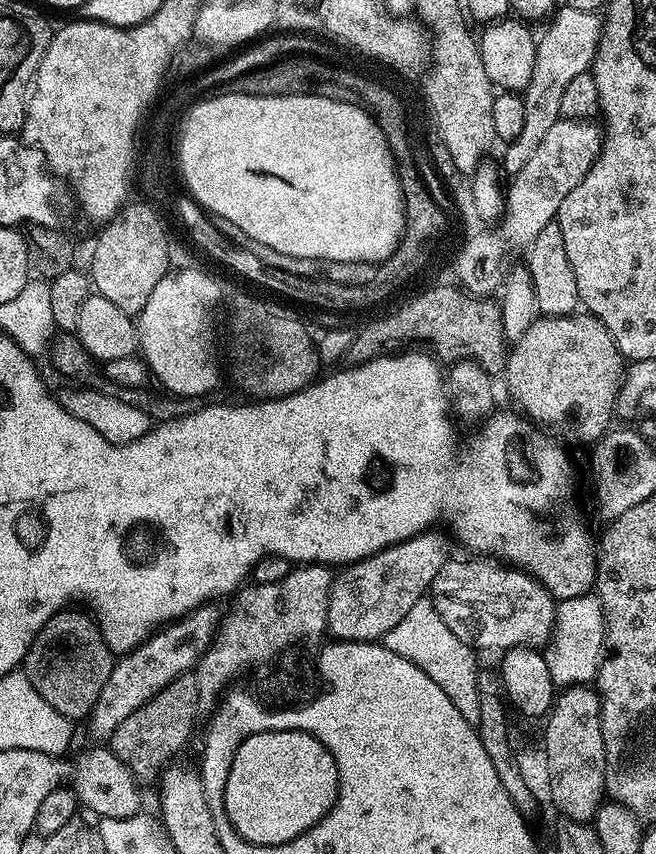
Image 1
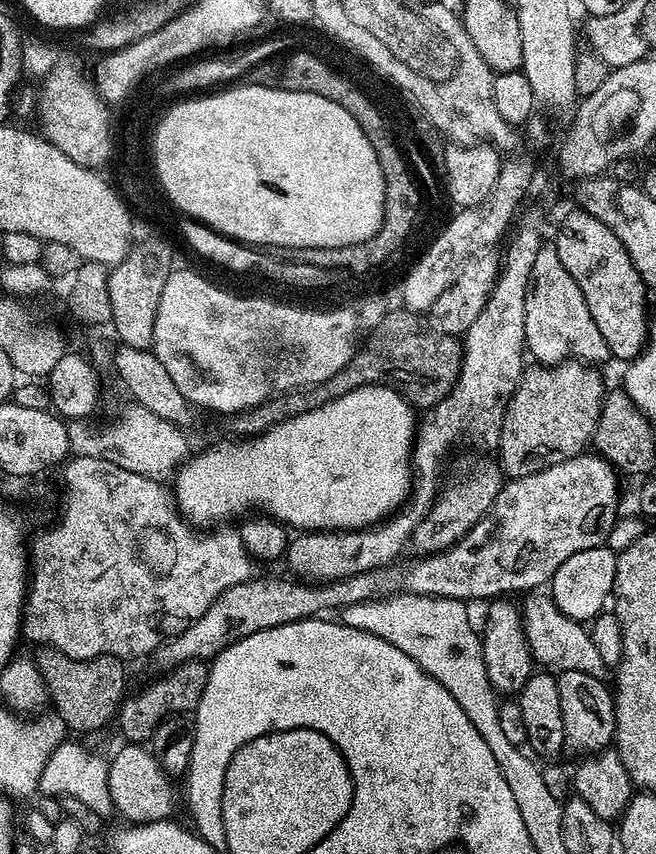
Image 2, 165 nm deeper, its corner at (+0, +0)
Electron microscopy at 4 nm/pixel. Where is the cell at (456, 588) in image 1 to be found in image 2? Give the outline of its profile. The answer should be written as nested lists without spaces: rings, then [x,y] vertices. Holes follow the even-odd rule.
[[[532,592],[524,599],[526,599],[524,604],[521,603],[520,606],[521,624],[533,657],[539,663],[541,661],[554,666],[556,670],[580,671],[603,681],[609,677],[610,666],[598,653],[591,633],[579,621],[562,614],[552,598],[545,593],[542,595],[542,592]]]

